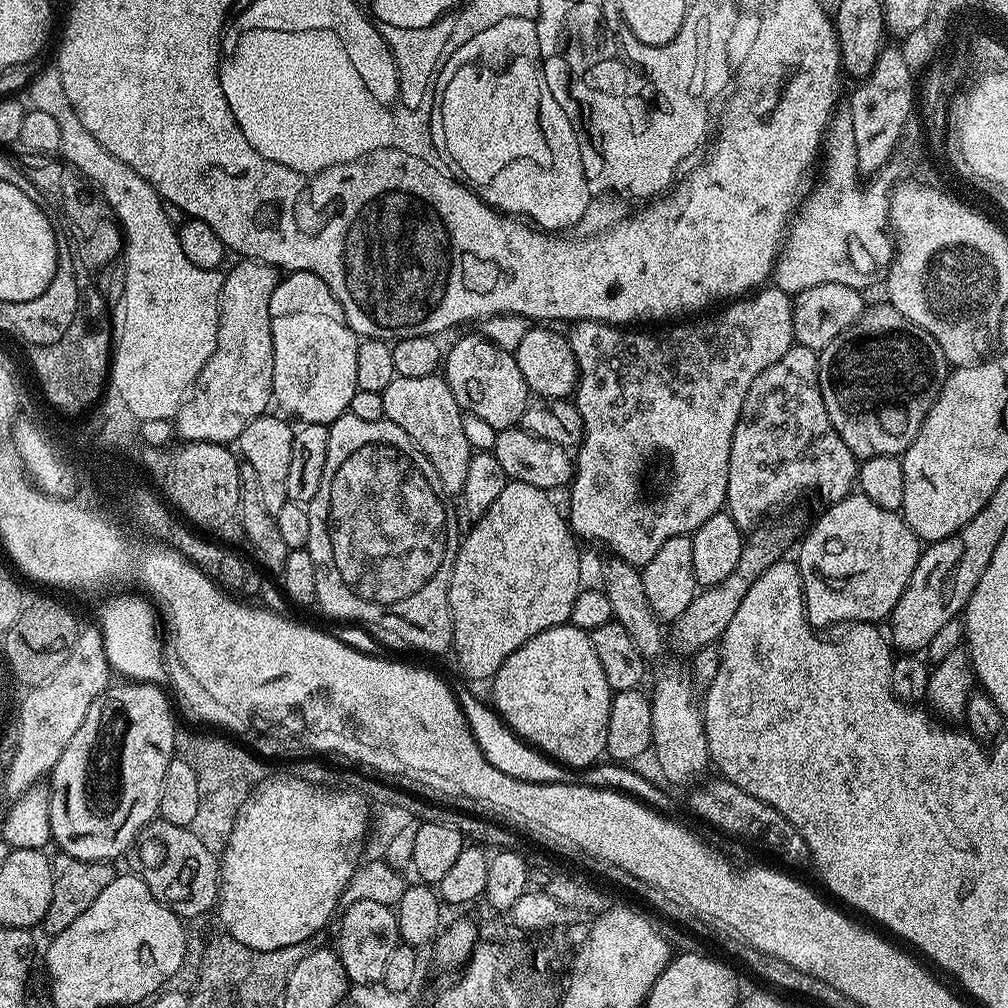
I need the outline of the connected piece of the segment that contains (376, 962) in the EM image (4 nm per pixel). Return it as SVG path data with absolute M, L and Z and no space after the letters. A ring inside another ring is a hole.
M354 902L347 905L343 912L339 917L340 937L334 943L334 948L345 974L353 985L381 983L386 958L401 943L395 911L382 902Z

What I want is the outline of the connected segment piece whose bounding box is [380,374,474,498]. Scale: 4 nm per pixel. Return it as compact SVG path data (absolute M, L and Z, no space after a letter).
M437 374L426 378L402 378L396 375L390 382L390 386L386 386L386 390L380 393L380 397L384 407L384 419L394 422L394 426L402 426L402 430L406 430L406 434L416 443L418 450L422 450L422 454L426 454L430 466L434 466L434 470L438 470L438 479L447 490L449 497L459 497L466 486L466 474L474 450L466 442L466 433L462 431L464 413L461 412L454 394L450 394L450 386L445 382L443 375Z

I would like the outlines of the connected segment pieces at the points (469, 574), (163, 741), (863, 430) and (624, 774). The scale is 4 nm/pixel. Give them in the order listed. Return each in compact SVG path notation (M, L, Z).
M511 481L506 486L506 490L502 490L502 494L498 494L494 506L490 506L490 510L486 510L484 517L475 521L471 525L472 529L469 532L467 529L463 533L460 549L456 551L456 561L452 567L452 577L448 587L448 601L450 602L450 614L452 615L451 651L453 653L456 652L456 660L460 663L461 670L469 676L469 678L467 677L469 681L491 681L492 677L496 675L496 672L502 666L502 662L506 662L506 658L510 658L510 654L514 654L514 650L518 650L518 646L522 646L530 638L534 638L546 630L557 628L560 624L566 624L571 621L574 598L578 598L582 587L582 581L580 581L580 552L576 549L578 540L572 529L568 527L565 513L561 509L559 512L556 509L555 502L548 496L551 495L538 486L526 486L526 482Z
M113 683L92 703L78 734L70 738L62 758L50 773L48 801L52 840L66 856L90 862L116 862L136 843L136 836L148 823L157 819L162 798L162 778L176 752L178 725L172 717L172 704L163 687L149 683Z
M887 302L876 304L873 308L872 305L865 307L859 320L850 325L842 334L838 334L838 338L834 338L834 342L830 342L830 346L819 349L818 355L820 358L820 389L822 390L822 402L826 402L826 414L830 414L830 422L834 426L834 430L838 430L842 442L846 442L848 449L860 460L869 460L875 456L903 457L905 450L914 442L922 422L930 414L942 386L948 381L950 371L949 362L942 354L942 346L938 346L938 342L934 342L934 338L930 334L926 334L926 330L922 330L922 326L914 326L914 322L910 322L905 316L898 314L896 307Z
M467 683L454 684L453 691L457 695L460 709L479 744L479 749L486 756L496 770L509 774L519 781L538 782L539 784L576 784L588 785L591 788L601 788L604 791L621 791L634 797L641 803L651 807L659 807L660 804L669 802L669 796L656 786L645 773L637 772L629 765L604 760L585 768L572 768L569 765L561 764L559 761L545 755L540 749L533 748L527 741L520 739L511 728L501 719L499 713L487 702L482 702L468 687Z

